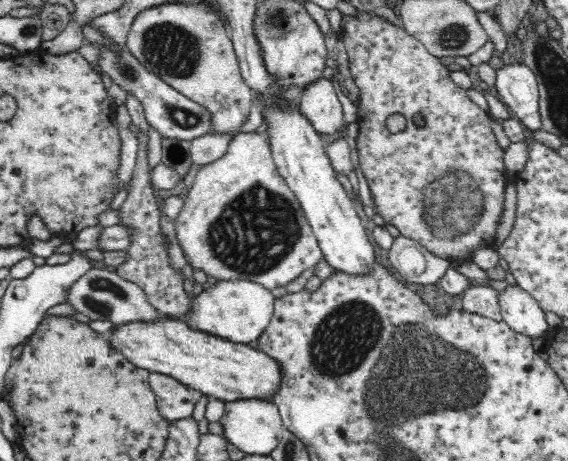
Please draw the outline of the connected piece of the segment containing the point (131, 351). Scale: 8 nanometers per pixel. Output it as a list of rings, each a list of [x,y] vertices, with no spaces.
[[[162,316],[155,322],[127,322],[127,324],[115,324],[115,330],[107,334],[111,345],[131,363],[151,373],[166,374],[176,378],[177,381],[192,389],[198,390],[209,398],[218,398],[224,402],[235,402],[246,398],[258,398],[269,400],[275,396],[275,390],[279,390],[281,384],[281,367],[279,361],[269,357],[265,352],[250,347],[248,344],[237,344],[219,336],[213,336],[201,332],[185,323],[183,319]]]

